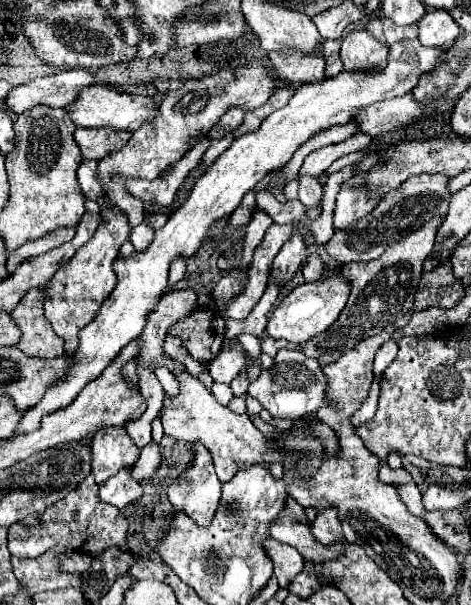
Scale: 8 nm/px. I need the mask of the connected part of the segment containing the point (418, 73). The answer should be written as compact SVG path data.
M418 39L396 41L390 45L386 69L376 69L376 73L340 71L336 77L318 81L318 85L300 85L290 103L268 115L258 131L236 137L230 149L226 149L208 167L206 175L200 177L202 181L196 181L188 201L176 213L172 213L170 221L162 229L156 231L152 245L142 253L136 251L126 259L116 259L114 273L118 277L118 285L102 303L94 321L80 331L80 347L72 355L76 359L76 365L64 381L48 389L40 403L24 413L16 433L36 431L40 427L42 415L70 405L76 399L76 395L84 389L84 385L94 381L104 371L104 367L120 353L120 349L142 333L148 315L158 307L158 301L162 299L162 293L168 287L170 263L178 257L192 257L202 245L202 241L210 235L212 225L230 215L240 205L244 193L252 191L266 173L284 167L290 161L292 153L310 135L324 131L332 125L348 123L354 117L354 113L358 113L358 109L364 109L366 105L410 93L412 87L418 83L418 77L422 77L422 73L430 73L430 69L436 69L438 65L442 65L442 61L446 61L446 49L448 47L424 47Z

